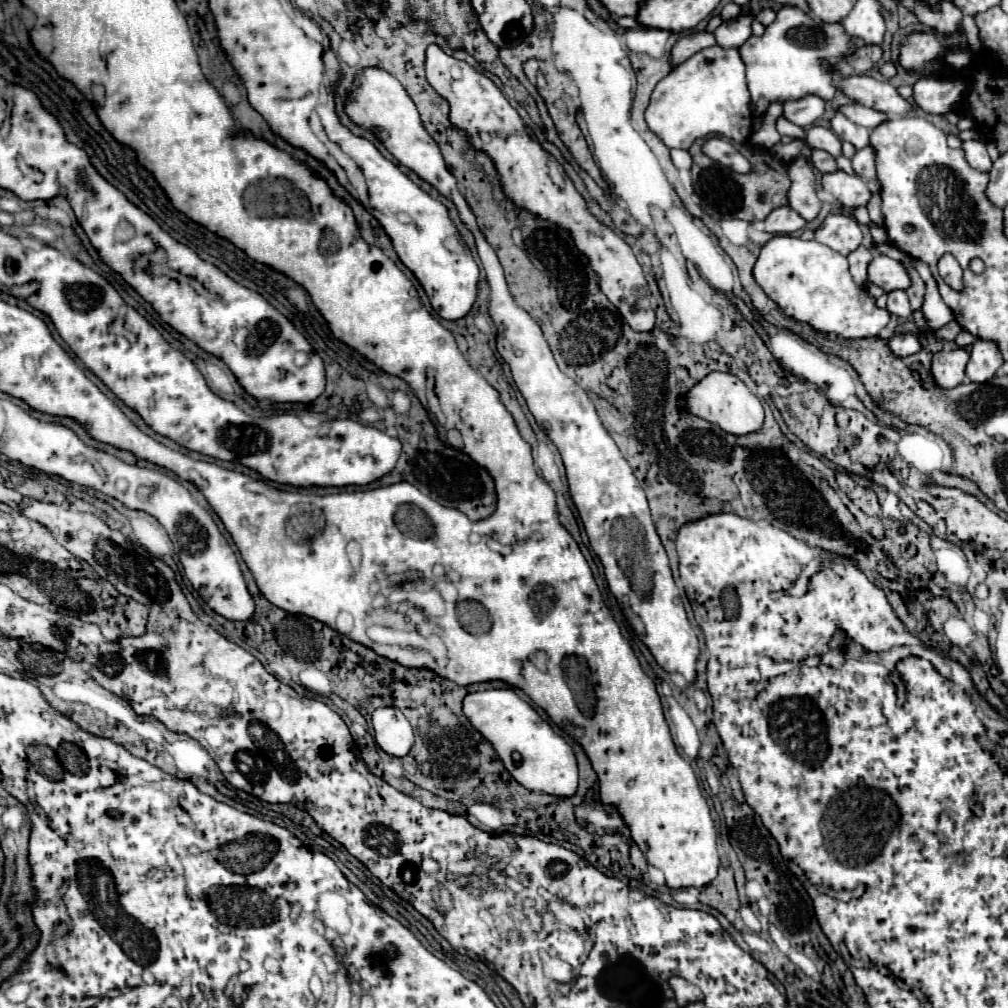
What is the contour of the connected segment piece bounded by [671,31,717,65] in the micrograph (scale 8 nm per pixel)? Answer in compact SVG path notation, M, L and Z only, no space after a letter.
M703 31L703 33L691 33L691 35L685 35L685 37L679 37L679 41L675 43L673 47L673 57L671 57L671 63L673 65L679 65L683 63L687 57L691 57L693 53L705 49L705 47L711 47L715 45L717 39L713 33L709 31Z

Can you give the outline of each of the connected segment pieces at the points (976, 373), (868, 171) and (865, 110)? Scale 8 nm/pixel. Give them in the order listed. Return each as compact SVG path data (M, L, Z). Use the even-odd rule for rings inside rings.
M975 341L971 349L971 359L967 363L967 377L975 383L985 383L995 377L997 369L1003 365L1001 349L995 341Z
M871 145L859 149L855 153L855 157L851 159L851 163L853 163L853 169L855 169L857 177L861 177L865 181L875 177L875 149Z
M845 105L839 109L841 113L845 113L851 121L855 121L857 125L863 125L867 127L869 131L873 131L875 127L879 127L881 123L887 121L887 115L881 113L881 111L875 111L875 109L869 109L869 107L863 107L863 105Z

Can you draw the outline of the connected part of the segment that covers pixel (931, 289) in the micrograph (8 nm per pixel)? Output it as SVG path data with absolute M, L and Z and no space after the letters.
M915 269L919 273L919 277L923 277L923 281L927 283L927 297L925 297L925 303L923 303L923 313L929 321L929 327L933 329L939 329L943 325L947 325L949 321L953 321L953 311L949 309L949 305L941 299L939 295L939 289L937 289L937 283L931 275L929 269Z

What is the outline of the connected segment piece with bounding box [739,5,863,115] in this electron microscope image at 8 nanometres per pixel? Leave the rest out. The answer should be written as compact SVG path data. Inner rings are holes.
M793 5L781 7L777 19L765 29L765 35L749 37L739 49L747 65L747 85L755 115L761 115L771 101L783 103L807 93L831 101L837 91L833 75L841 73L845 57L855 55L859 47L863 47L863 43L851 37L841 23L819 21L811 11L801 11Z

